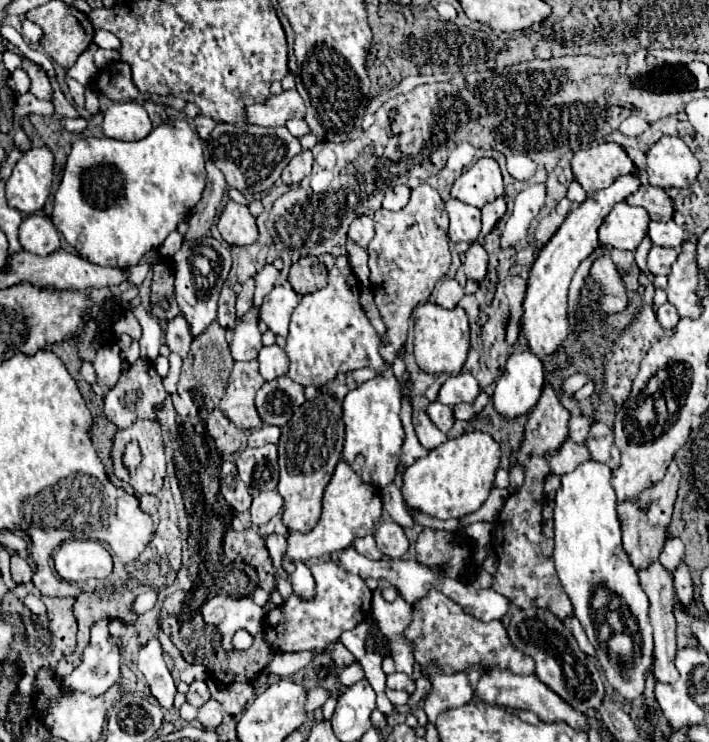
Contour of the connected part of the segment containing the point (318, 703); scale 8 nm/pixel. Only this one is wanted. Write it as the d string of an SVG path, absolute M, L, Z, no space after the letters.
M323 688L309 690L309 692L307 692L307 698L305 698L305 712L311 714L315 708L321 708L327 698L329 698L329 694L327 694Z

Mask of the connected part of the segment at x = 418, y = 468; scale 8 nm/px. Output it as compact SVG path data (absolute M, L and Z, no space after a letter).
M469 432L455 440L447 440L405 470L401 486L405 506L437 520L459 520L467 514L473 514L489 496L495 470L499 468L499 458L499 444L485 432Z

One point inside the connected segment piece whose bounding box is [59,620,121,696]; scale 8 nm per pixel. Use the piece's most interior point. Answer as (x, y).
(99, 670)

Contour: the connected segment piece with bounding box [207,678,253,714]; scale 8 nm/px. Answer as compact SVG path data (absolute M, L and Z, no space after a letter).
M207 678L211 696L223 704L223 710L227 714L241 714L247 700L253 696L253 686L251 684L231 684L229 688L217 686L211 678Z

